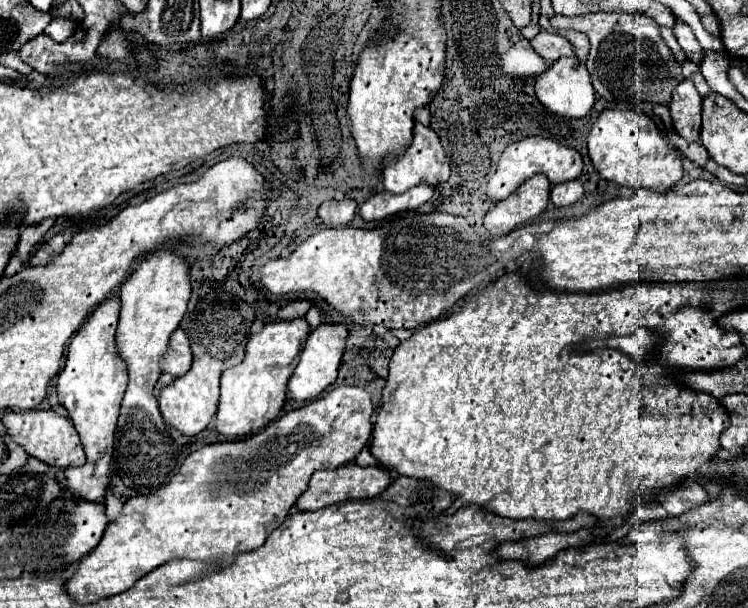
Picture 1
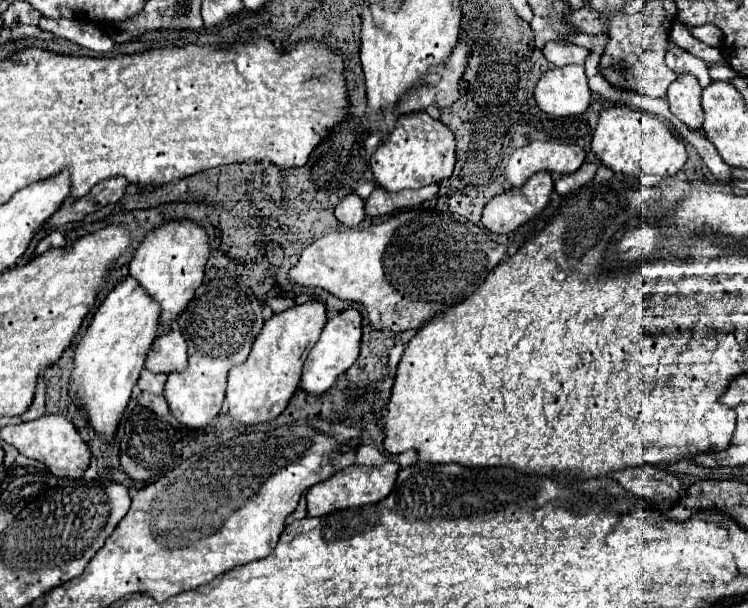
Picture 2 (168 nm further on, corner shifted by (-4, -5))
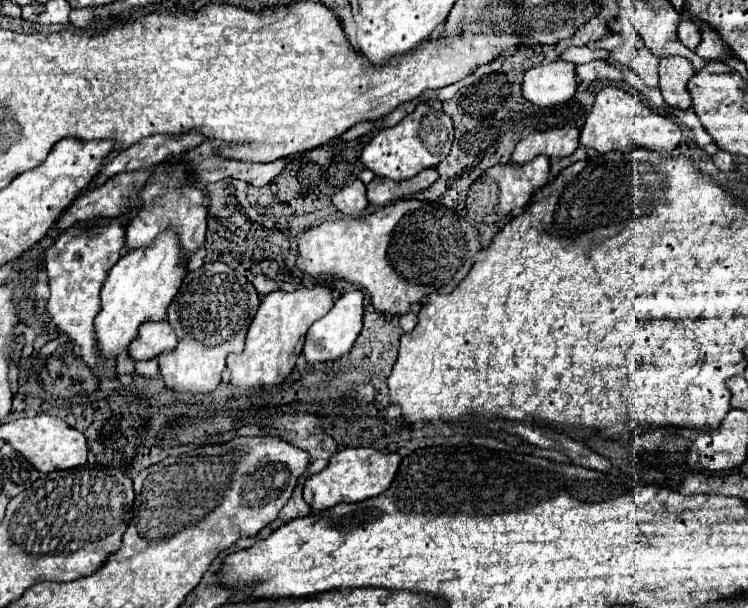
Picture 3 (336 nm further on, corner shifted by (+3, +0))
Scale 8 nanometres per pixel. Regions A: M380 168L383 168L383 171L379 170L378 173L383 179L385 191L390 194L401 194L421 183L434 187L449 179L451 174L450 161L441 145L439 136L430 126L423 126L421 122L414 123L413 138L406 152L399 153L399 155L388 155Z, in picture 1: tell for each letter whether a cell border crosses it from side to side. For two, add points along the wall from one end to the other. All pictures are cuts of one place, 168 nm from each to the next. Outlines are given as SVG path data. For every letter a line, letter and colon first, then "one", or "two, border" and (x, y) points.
A: one

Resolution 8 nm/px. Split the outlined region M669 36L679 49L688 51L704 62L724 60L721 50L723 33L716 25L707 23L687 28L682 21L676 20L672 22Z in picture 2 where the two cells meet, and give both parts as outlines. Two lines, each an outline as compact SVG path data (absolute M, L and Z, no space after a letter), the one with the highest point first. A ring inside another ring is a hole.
M676 20L672 22L669 36L671 36L672 42L675 43L675 46L678 46L679 49L688 51L688 53L699 57L701 60L704 60L704 62L724 60L721 47L710 47L699 39L695 39L691 31L689 31L689 28L687 28L682 21Z
M705 24L699 27L689 28L691 34L695 39L699 39L703 43L709 45L710 47L721 47L723 41L723 33L716 25Z

